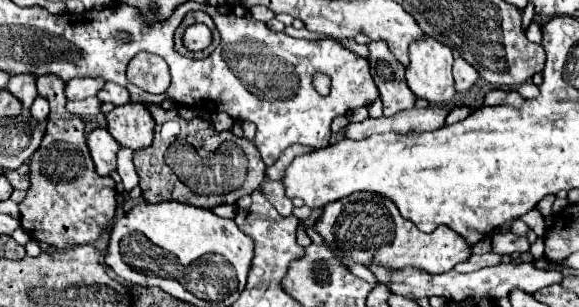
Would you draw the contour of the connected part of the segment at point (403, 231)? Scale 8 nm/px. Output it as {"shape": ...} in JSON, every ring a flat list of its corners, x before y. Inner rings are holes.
{"shape":[[355,192,353,196,327,204,315,230,325,238,327,248,331,248,339,258,347,256,359,264,375,260,377,264,387,264,389,268,415,266,441,274,453,270,455,264,465,262,471,256,471,246,455,230,439,226,435,232,423,234,413,222,399,214,397,206,391,204,389,198,371,192]]}

